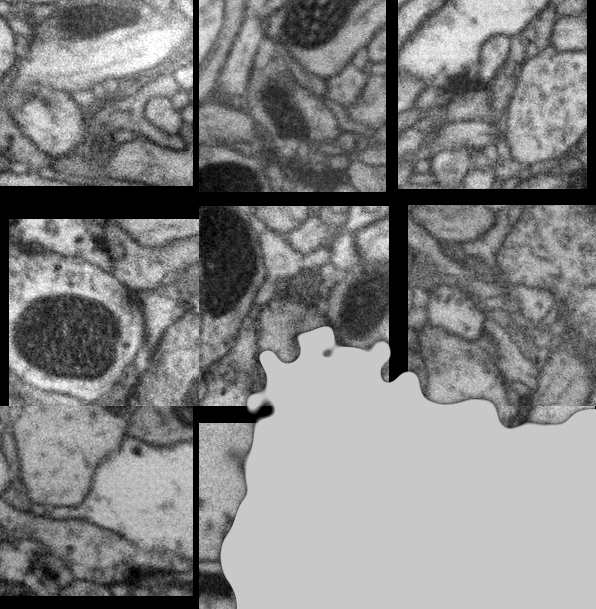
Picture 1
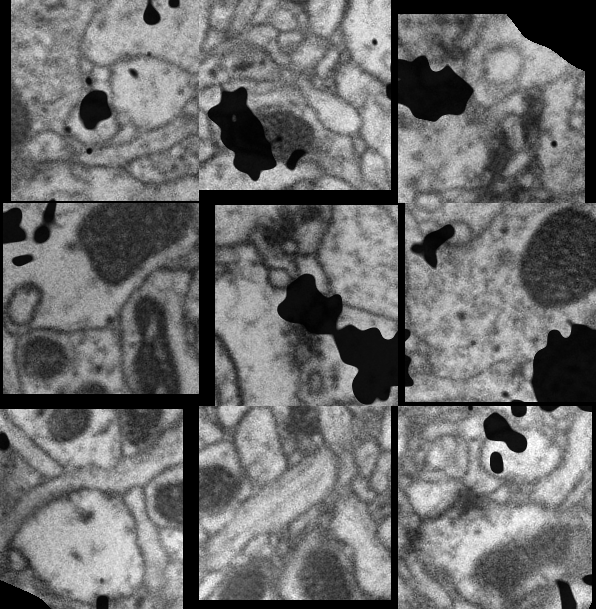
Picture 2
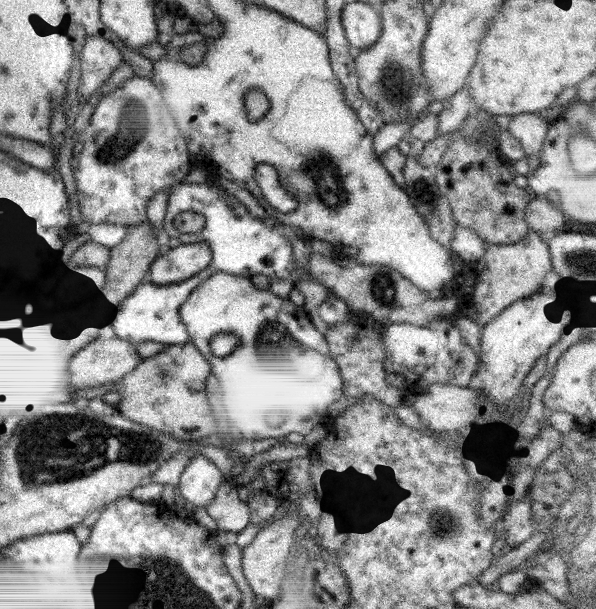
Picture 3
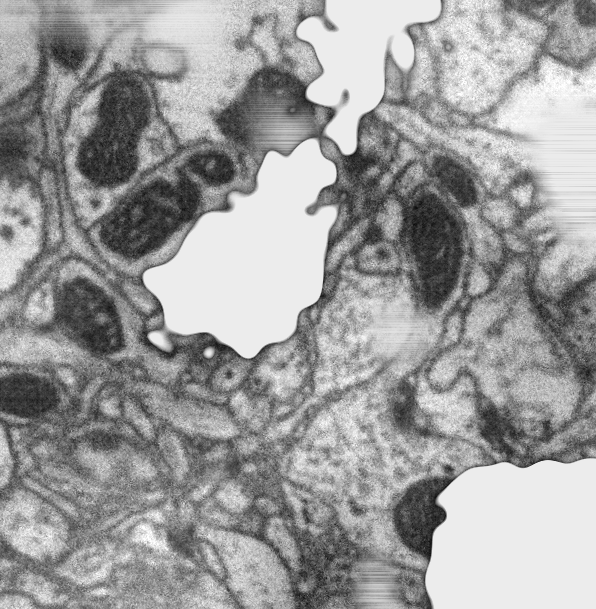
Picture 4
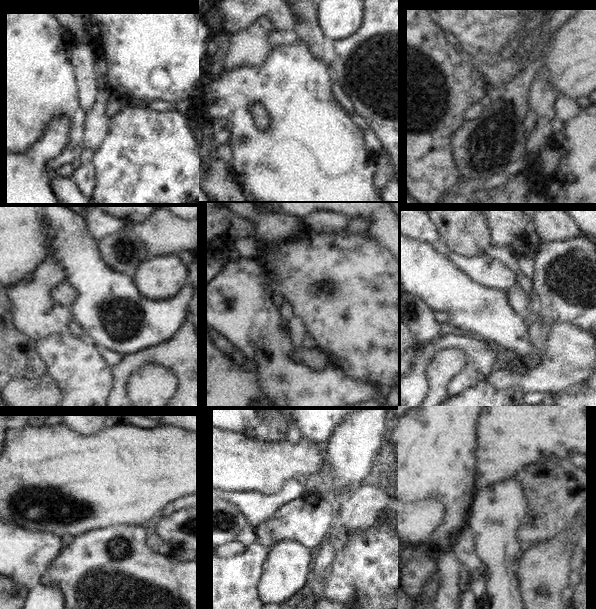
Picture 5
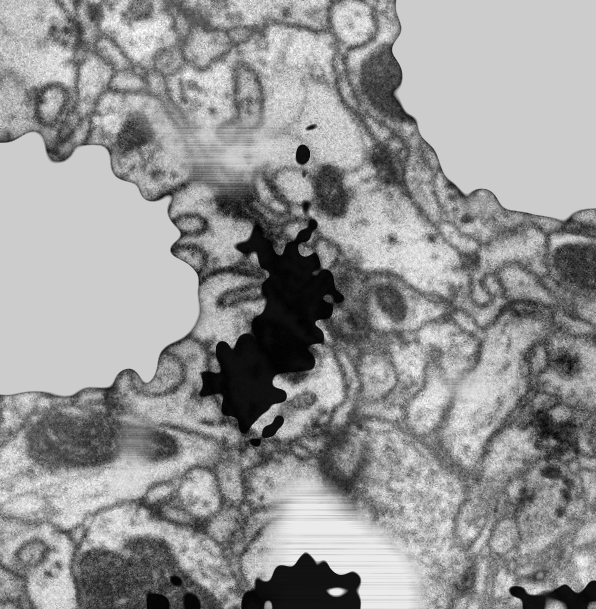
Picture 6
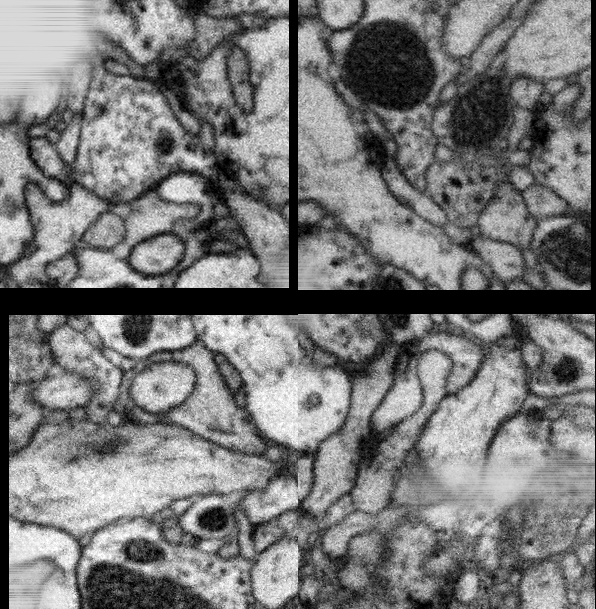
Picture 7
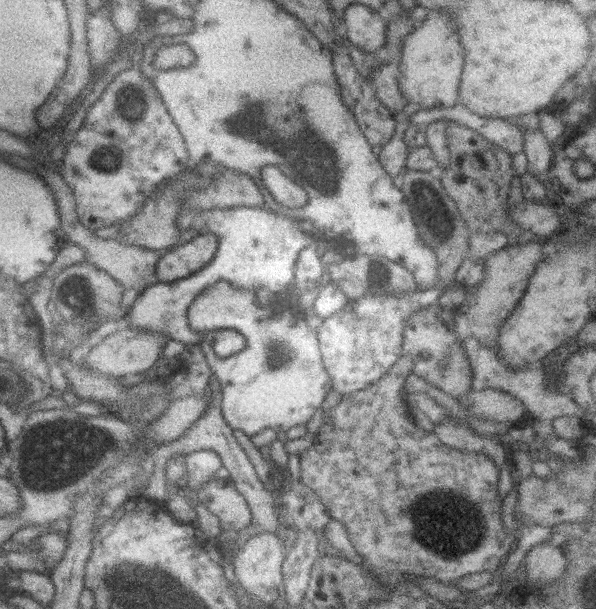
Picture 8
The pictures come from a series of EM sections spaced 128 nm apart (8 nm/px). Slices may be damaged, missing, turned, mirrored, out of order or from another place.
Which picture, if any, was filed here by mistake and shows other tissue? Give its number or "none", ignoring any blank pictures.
none

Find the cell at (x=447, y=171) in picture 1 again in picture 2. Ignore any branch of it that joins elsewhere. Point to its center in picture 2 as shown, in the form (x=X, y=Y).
(x=504, y=383)

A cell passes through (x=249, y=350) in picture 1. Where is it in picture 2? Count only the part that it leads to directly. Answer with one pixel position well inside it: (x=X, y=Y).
(x=478, y=207)

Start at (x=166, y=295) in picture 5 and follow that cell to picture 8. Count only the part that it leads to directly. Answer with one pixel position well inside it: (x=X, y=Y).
(x=193, y=256)

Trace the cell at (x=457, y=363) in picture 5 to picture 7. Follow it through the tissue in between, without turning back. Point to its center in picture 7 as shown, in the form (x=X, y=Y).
(x=378, y=475)

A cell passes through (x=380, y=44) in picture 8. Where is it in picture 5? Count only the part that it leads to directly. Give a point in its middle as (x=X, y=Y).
(x=339, y=14)

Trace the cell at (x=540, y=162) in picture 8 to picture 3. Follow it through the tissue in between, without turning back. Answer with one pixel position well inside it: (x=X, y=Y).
(x=531, y=131)

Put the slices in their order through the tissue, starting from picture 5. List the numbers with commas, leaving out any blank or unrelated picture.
5, 7, 6, 3, 8, 2, 4, 1

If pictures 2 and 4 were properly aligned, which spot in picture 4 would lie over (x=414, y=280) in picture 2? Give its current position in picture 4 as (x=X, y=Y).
(x=362, y=394)

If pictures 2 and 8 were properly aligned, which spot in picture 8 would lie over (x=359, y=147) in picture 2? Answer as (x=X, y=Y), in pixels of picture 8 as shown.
(x=457, y=303)

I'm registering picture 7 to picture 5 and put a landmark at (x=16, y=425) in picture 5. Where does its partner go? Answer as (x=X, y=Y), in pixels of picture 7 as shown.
(x=27, y=425)

